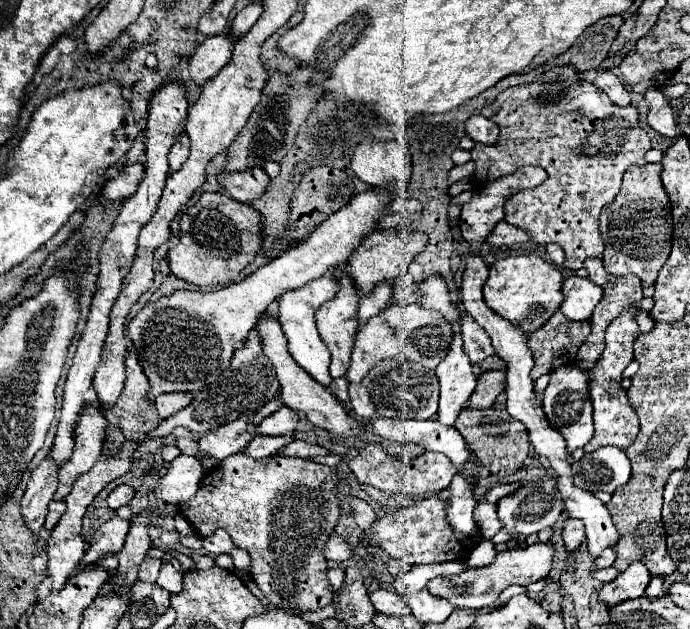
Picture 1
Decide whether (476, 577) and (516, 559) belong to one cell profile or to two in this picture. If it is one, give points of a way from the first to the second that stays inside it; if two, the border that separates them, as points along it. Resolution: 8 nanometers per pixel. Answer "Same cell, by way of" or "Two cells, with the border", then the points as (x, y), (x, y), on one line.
Same cell, by way of (497, 571)

